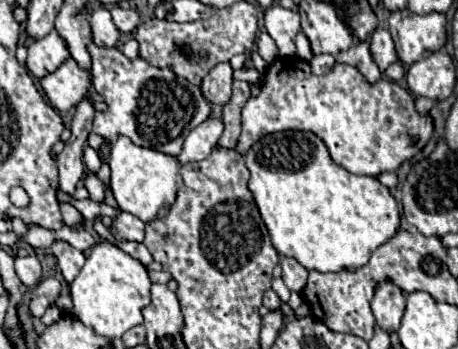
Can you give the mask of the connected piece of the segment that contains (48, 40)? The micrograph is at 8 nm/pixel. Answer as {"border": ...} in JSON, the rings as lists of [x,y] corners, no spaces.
{"border":[[[54,29],[50,31],[46,37],[36,39],[30,47],[28,47],[28,71],[42,79],[44,75],[56,71],[56,67],[60,67],[60,63],[64,63],[70,57],[70,51],[66,51],[66,43],[60,37],[60,33]]]}

